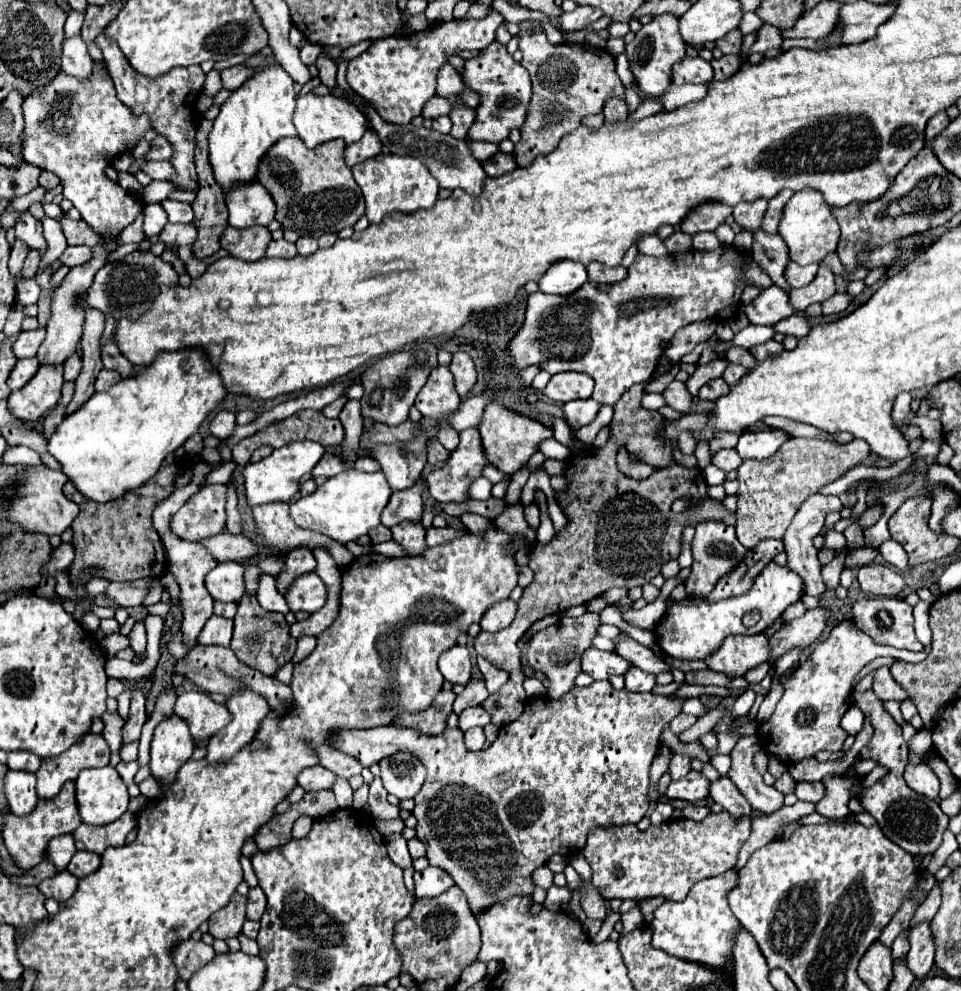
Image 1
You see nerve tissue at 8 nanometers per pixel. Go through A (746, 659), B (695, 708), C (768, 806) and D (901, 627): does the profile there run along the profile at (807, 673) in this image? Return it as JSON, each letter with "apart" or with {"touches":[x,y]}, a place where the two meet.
{"A":"apart","B":"apart","C":{"touches":[759,741]},"D":{"touches":[881,643]}}

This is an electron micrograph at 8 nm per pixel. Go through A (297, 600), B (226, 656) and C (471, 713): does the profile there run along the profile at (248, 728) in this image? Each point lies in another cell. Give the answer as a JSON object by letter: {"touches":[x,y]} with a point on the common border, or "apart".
{"A":"apart","B":{"touches":[255,692]},"C":"apart"}

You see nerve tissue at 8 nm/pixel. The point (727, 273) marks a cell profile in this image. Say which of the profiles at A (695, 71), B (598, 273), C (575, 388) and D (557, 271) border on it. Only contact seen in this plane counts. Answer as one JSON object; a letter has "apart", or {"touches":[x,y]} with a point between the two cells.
{"A":"apart","B":{"touches":[609,283]},"C":{"touches":[580,372]},"D":{"touches":[563,295]}}

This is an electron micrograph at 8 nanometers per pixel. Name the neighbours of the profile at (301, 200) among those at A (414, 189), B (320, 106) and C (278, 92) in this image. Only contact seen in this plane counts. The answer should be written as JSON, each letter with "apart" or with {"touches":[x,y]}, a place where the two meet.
{"A":{"touches":[360,190]},"B":{"touches":[320,144]},"C":{"touches":[267,151]}}

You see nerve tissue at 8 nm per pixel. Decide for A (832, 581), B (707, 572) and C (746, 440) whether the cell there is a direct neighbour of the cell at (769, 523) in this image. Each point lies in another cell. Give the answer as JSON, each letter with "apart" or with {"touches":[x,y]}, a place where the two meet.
{"A":"apart","B":{"touches":[738,539]},"C":{"touches":[767,457]}}

